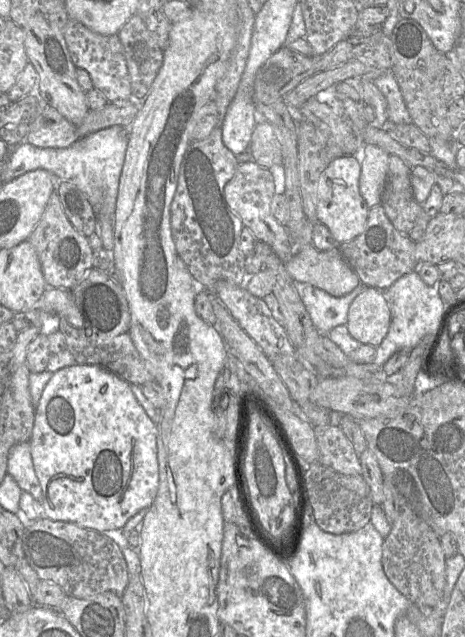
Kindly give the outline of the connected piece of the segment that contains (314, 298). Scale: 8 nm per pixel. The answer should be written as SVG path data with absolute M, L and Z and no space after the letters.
M296 283L296 290L307 309L312 324L322 334L328 334L337 326L346 325L352 302L367 287L360 283L351 293L334 297L315 286Z

